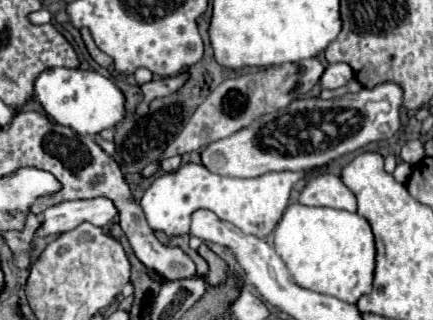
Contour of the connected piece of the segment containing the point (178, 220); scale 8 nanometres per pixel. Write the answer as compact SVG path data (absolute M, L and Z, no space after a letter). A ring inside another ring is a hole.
M183 164L175 172L157 176L145 190L139 206L149 228L153 232L165 232L167 236L187 234L191 214L205 208L215 212L221 220L235 224L245 234L265 238L273 232L279 218L283 216L293 184L303 176L303 172L267 172L257 178L227 178L209 172L201 164Z

